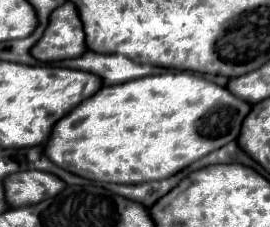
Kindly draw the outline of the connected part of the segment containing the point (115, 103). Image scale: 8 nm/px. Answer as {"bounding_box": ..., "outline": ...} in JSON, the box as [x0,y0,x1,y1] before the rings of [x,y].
{"bounding_box":[45,70,249,184],"outline":[[[171,70],[117,86],[103,86],[97,94],[73,108],[65,118],[61,118],[61,122],[53,126],[51,138],[45,144],[45,154],[63,170],[89,180],[117,184],[165,180],[209,152],[237,140],[241,124],[249,112],[249,102],[233,96],[227,88],[205,80],[201,74]]]}

